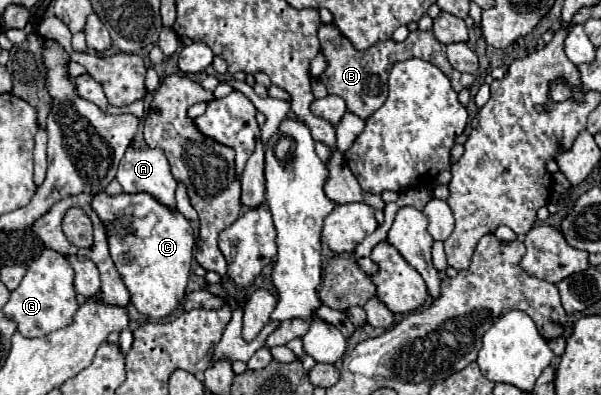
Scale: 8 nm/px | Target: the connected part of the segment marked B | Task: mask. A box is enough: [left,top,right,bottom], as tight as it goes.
[319,25,475,119]

